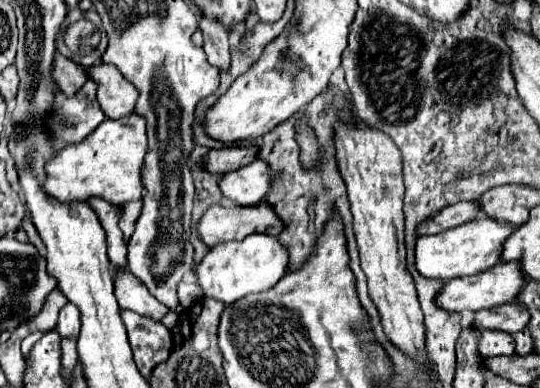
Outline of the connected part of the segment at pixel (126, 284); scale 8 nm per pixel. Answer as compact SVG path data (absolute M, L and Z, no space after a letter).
M128 271L116 273L114 287L116 287L118 305L122 309L132 309L140 315L152 317L154 321L160 321L170 311L166 309L166 305L160 305L160 301L156 301L156 297L150 295L148 287L140 279L132 277L132 273Z

